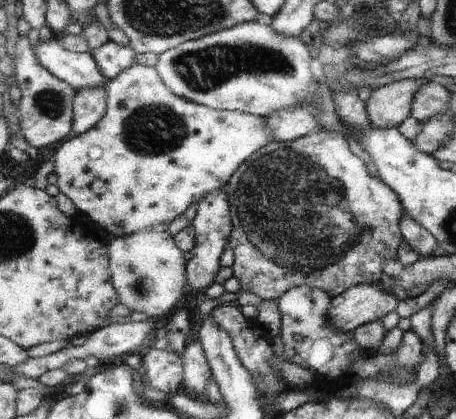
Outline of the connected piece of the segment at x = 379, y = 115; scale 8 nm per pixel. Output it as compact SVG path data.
M399 81L371 92L367 110L373 126L379 129L394 129L412 116L416 92L423 81Z

